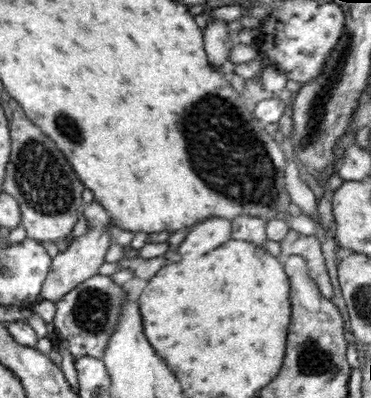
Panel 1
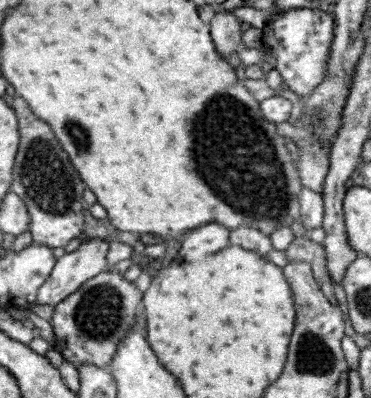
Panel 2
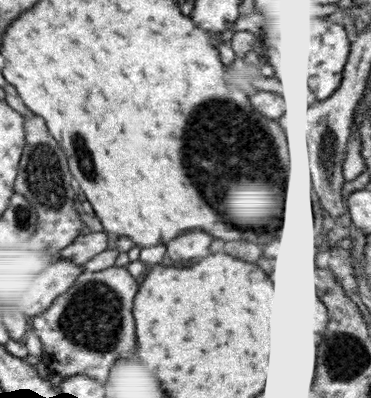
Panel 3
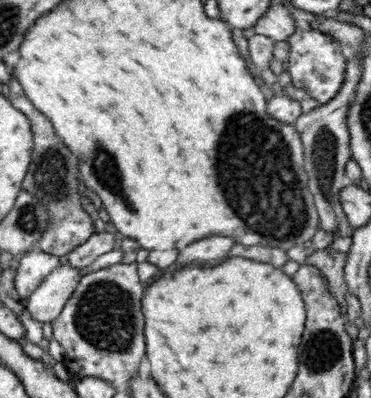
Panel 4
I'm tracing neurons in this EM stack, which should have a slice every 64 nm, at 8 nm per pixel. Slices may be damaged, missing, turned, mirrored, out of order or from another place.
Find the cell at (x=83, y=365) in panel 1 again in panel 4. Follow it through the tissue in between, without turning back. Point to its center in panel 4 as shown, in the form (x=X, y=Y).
(x=96, y=394)

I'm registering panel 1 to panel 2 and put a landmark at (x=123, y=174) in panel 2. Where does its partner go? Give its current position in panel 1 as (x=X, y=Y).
(x=125, y=174)

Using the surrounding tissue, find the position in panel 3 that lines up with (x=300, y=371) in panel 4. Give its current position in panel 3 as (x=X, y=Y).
(x=325, y=375)

